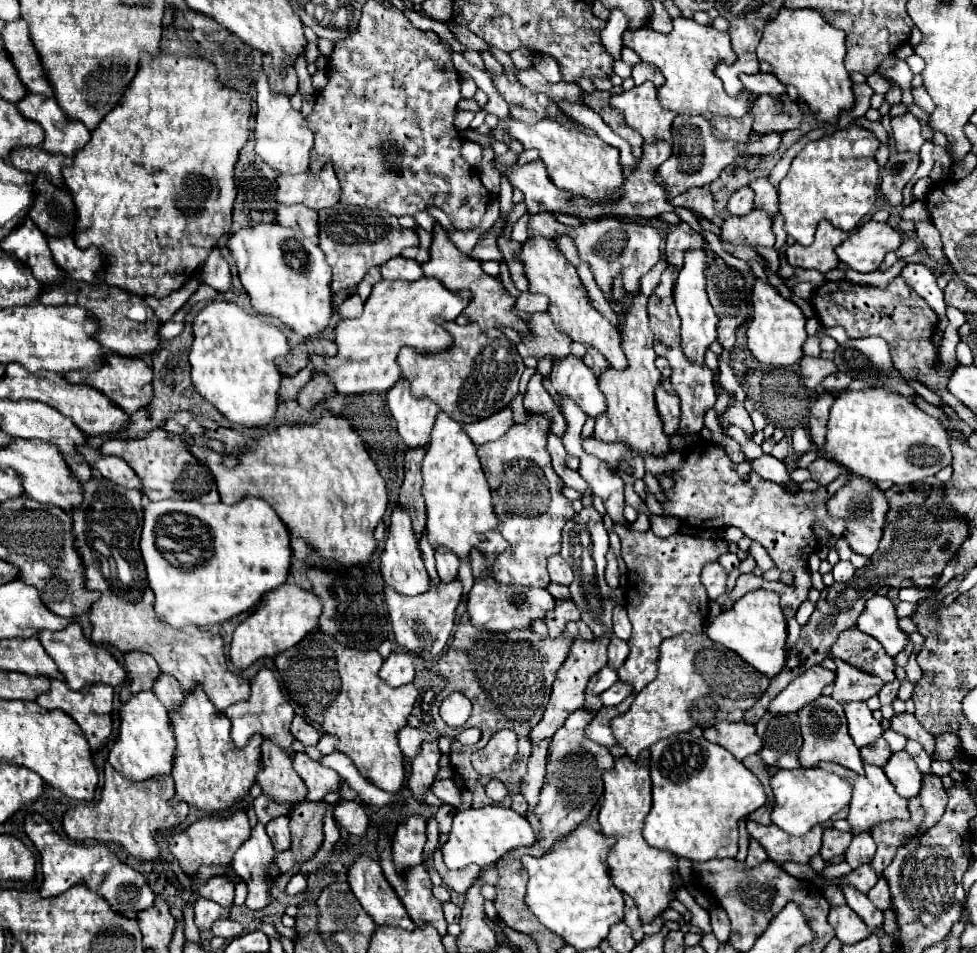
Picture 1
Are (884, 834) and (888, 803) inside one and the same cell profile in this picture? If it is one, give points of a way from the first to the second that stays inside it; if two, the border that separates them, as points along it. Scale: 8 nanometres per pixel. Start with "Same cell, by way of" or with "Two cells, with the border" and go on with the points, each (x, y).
Two cells, with the border (871, 833), (871, 829), (873, 827), (876, 827), (877, 825), (883, 823), (892, 823), (894, 820), (909, 821), (911, 816), (909, 811), (909, 801)

